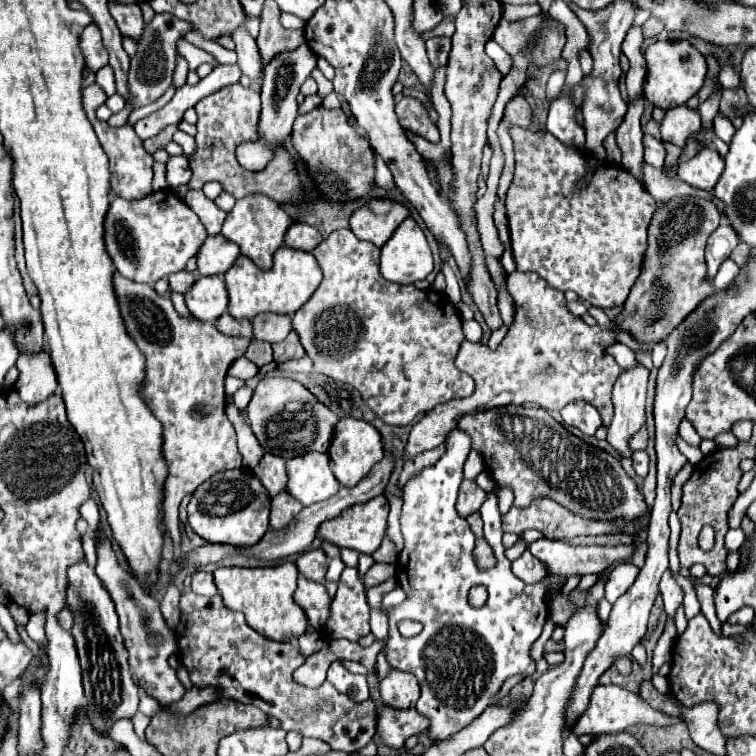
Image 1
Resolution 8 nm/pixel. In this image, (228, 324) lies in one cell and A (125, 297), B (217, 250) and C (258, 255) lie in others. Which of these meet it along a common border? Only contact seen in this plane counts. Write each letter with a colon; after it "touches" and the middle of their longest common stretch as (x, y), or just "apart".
A: touches (229, 335)
B: apart
C: apart

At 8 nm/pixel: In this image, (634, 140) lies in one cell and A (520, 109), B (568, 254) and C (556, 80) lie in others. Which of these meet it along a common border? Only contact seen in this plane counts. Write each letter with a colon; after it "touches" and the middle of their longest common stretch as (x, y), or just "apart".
A: apart
B: touches (631, 173)
C: apart

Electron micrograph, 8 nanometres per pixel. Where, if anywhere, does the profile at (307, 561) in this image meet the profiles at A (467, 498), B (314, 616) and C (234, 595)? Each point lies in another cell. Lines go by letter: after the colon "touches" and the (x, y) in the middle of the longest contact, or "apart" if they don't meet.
A: apart
B: touches (310, 579)
C: touches (296, 566)

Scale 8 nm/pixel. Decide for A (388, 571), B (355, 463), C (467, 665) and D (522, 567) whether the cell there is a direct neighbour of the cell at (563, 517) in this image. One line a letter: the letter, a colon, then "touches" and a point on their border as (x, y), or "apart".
A: apart
B: apart
C: touches (500, 524)
D: apart

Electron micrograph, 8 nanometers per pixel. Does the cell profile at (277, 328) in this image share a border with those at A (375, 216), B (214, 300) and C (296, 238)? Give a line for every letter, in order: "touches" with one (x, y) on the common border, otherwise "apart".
A: apart
B: apart
C: apart

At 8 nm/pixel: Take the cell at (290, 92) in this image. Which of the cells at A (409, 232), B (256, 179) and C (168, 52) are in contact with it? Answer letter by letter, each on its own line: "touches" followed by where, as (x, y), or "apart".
A: apart
B: touches (255, 138)
C: apart

